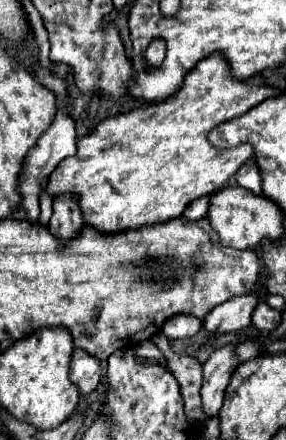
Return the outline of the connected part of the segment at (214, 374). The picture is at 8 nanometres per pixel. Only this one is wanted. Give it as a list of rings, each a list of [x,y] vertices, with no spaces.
[[[236,346],[214,350],[204,364],[204,384],[200,396],[202,396],[202,412],[206,416],[216,416],[222,408],[224,390],[230,382],[234,368],[240,364],[238,358],[234,356],[234,348]]]

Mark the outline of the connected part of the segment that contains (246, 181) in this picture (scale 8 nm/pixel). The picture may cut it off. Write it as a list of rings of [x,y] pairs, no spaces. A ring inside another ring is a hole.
[[[252,160],[246,162],[246,164],[234,174],[234,178],[236,178],[236,182],[238,182],[242,188],[252,190],[254,194],[260,194],[260,192],[262,192],[262,188],[260,188],[260,184],[262,184],[260,170],[258,170],[258,166],[256,166]]]

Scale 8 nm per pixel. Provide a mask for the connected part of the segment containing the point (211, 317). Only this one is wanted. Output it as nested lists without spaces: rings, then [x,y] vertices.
[[[252,292],[246,296],[230,298],[228,302],[216,306],[204,318],[204,328],[212,334],[240,332],[250,326],[250,316],[256,304],[258,304],[258,294],[252,294]]]

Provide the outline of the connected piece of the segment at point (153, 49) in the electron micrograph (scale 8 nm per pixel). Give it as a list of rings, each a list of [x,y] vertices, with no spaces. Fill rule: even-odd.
[[[154,40],[148,50],[146,50],[146,60],[150,66],[160,66],[162,60],[164,60],[164,52],[166,52],[166,46],[162,40]]]

